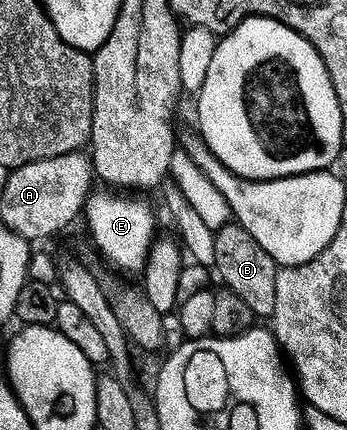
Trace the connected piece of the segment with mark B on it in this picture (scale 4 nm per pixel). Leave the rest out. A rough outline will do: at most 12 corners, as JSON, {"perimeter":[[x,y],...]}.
{"perimeter":[[236,222],[214,229],[215,265],[257,318],[270,318],[280,266]]}

